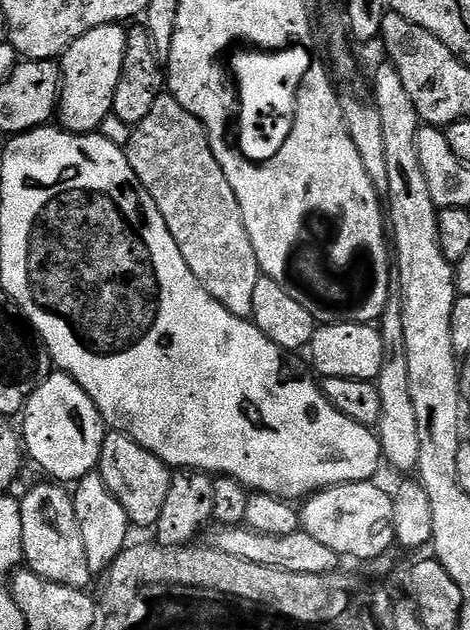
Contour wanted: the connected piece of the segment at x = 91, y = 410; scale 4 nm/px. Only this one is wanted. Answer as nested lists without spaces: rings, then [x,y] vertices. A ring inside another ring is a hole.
[[[60,372],[47,375],[43,384],[25,401],[21,420],[19,433],[24,453],[28,461],[30,458],[45,473],[42,475],[58,484],[76,484],[80,478],[97,470],[107,427],[91,396],[79,388],[71,375]]]

